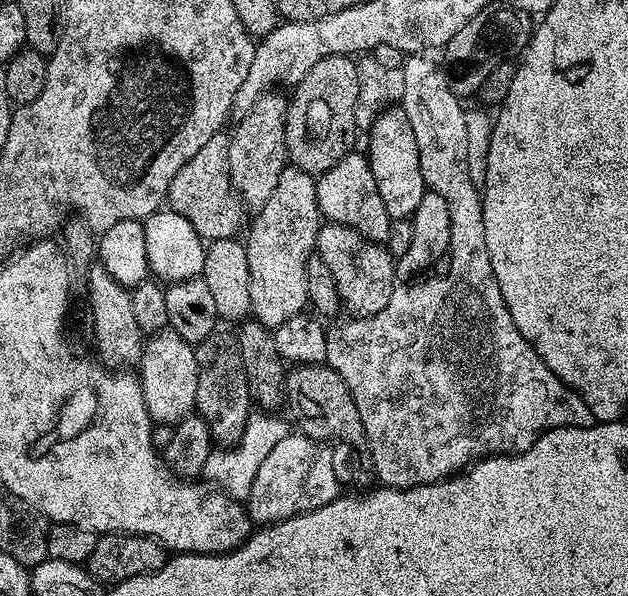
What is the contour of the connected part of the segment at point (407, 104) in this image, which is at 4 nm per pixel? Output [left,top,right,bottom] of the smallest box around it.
[325,54,595,488]

